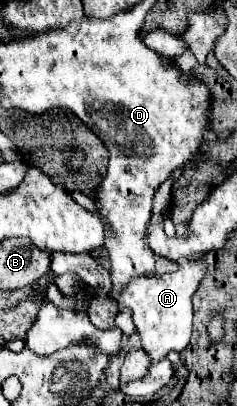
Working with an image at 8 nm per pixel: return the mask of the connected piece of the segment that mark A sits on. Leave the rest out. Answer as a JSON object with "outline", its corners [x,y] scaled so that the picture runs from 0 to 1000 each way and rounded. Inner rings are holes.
{"outline":[[[764,645],[755,665],[713,675],[646,675],[612,685],[578,685],[578,695],[544,695],[544,709],[519,714],[511,734],[494,734],[502,754],[536,754],[561,768],[570,808],[595,828],[603,862],[620,867],[637,892],[679,892],[713,867],[781,862],[806,833],[806,729],[831,714],[848,685],[865,675],[857,645]]]}

